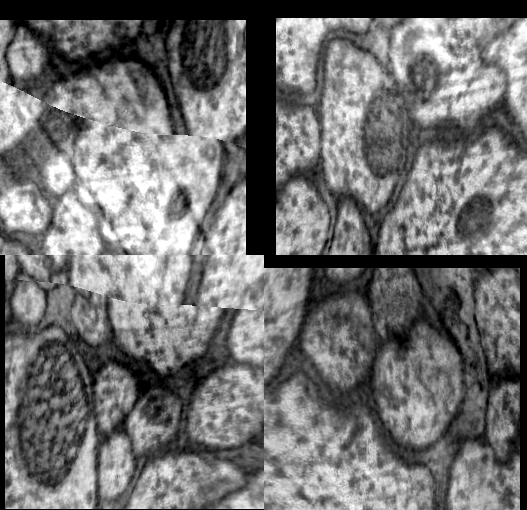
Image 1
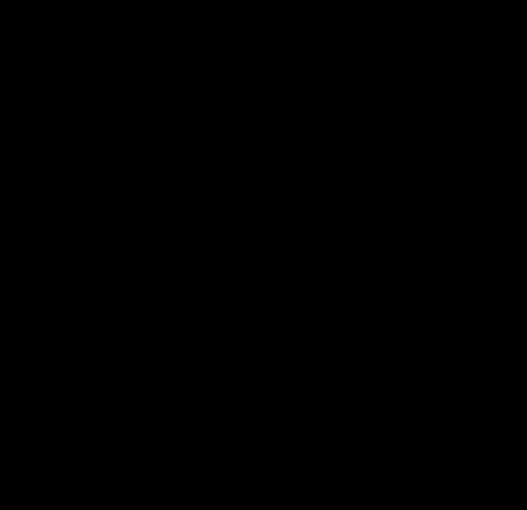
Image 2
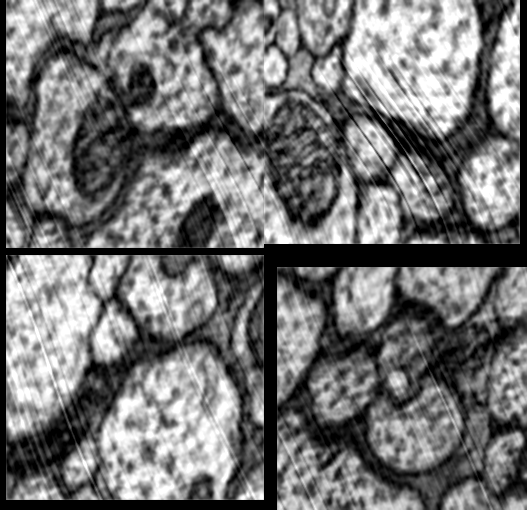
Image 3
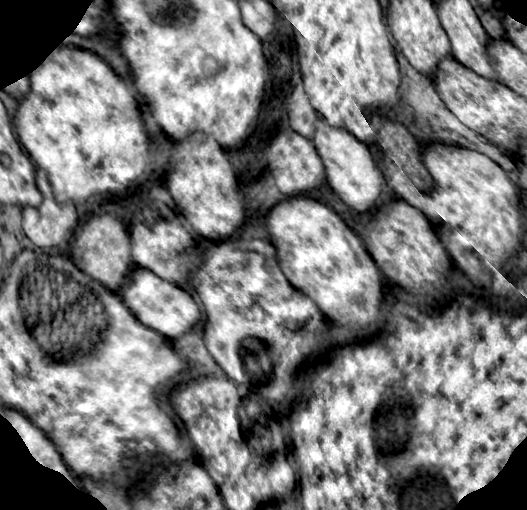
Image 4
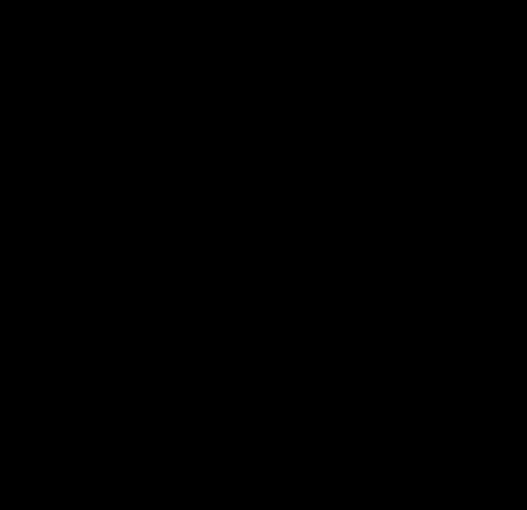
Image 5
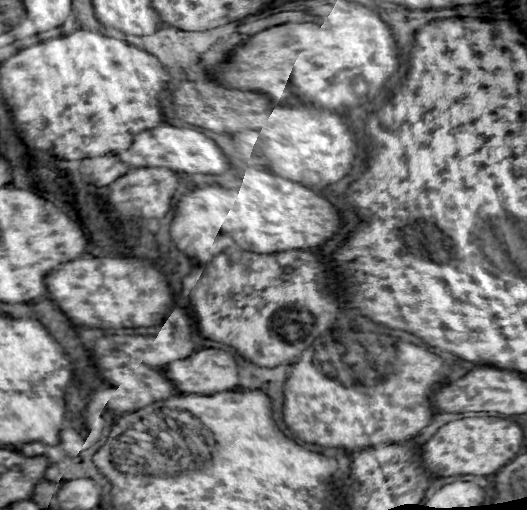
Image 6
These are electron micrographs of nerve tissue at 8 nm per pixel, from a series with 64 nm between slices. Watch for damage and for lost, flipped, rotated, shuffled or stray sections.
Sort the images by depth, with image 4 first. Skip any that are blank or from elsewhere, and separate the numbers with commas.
4, 6, 1, 3

